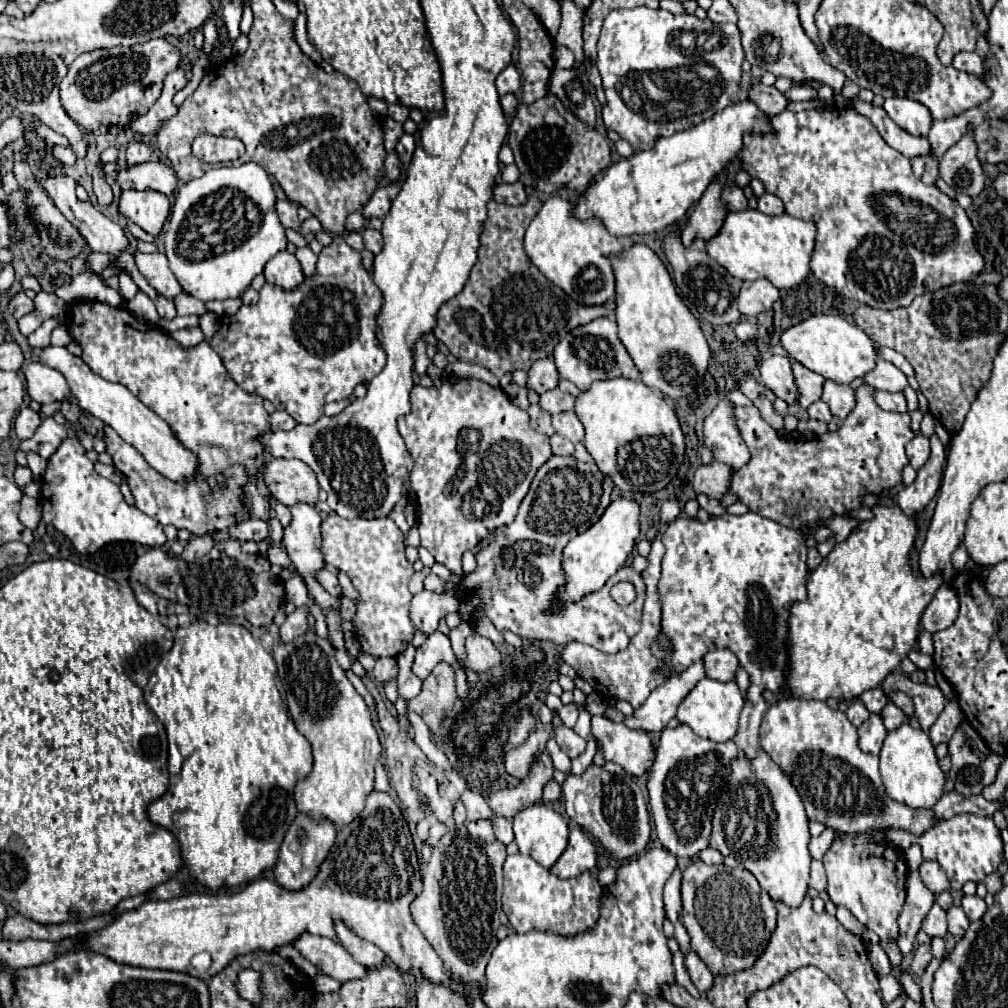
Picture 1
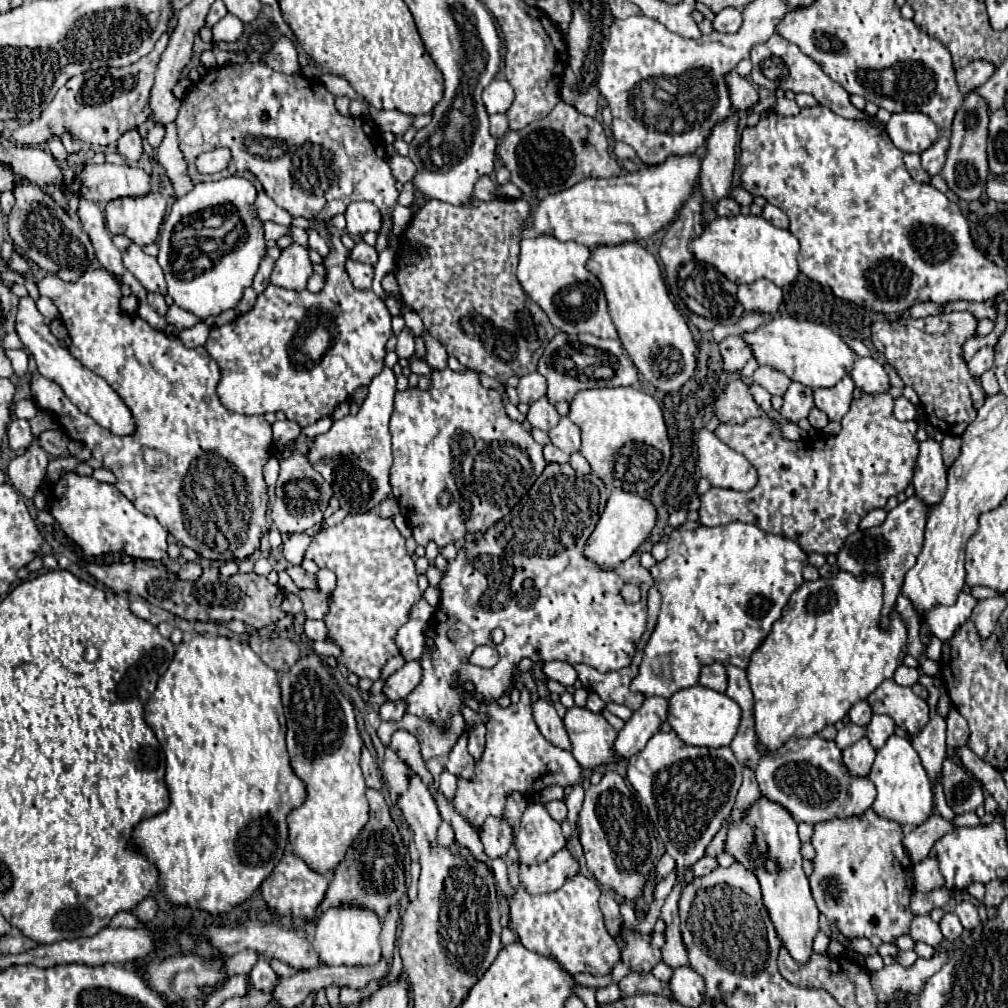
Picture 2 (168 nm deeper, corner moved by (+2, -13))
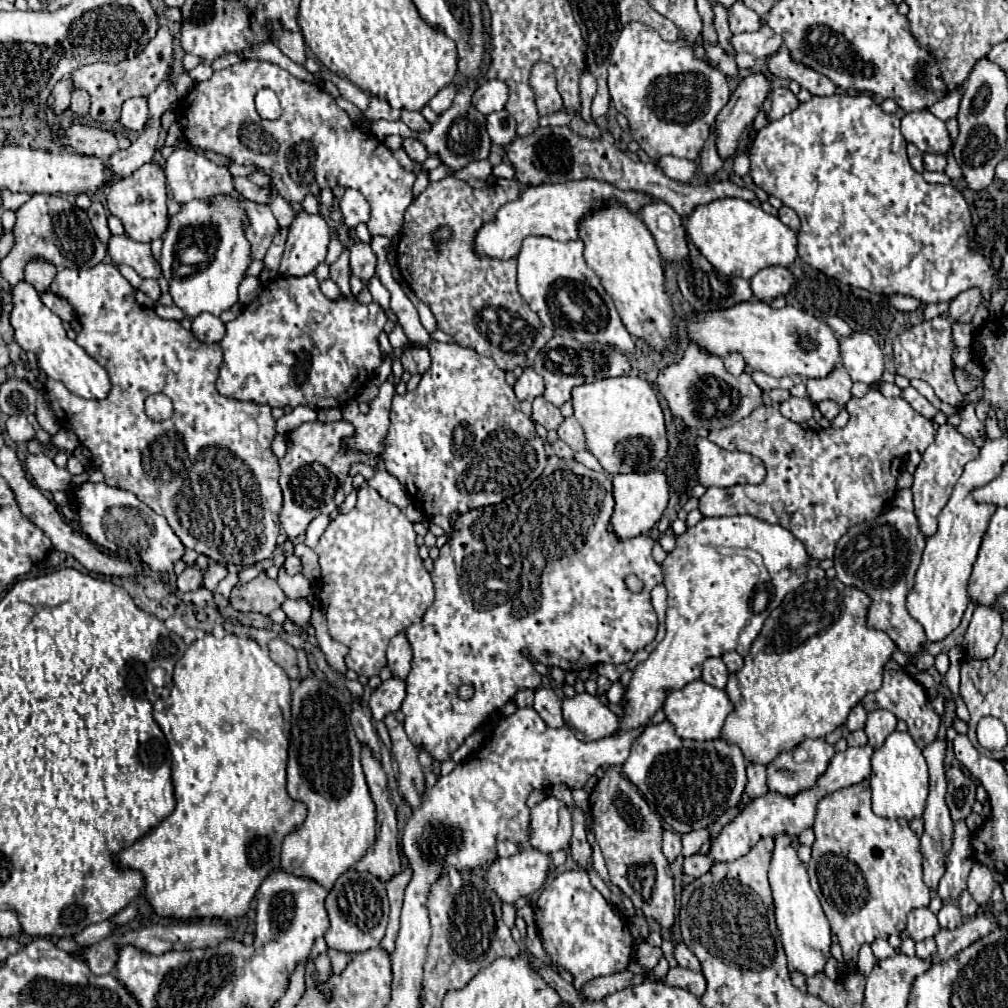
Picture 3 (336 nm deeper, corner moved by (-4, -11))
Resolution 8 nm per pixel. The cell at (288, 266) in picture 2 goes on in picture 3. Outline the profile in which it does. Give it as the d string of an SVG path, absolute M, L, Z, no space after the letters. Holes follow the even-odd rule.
M299 211L289 227L289 237L279 273L285 277L301 277L313 273L325 261L329 245L329 225L315 213Z

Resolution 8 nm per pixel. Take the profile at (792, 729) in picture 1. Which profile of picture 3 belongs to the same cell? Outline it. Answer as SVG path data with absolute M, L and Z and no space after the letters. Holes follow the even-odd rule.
M805 739L801 745L777 755L767 765L769 791L797 795L813 787L833 755L835 749L825 739Z

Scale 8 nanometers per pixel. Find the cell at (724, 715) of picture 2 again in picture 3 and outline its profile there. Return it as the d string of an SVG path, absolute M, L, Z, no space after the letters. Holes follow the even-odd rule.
M697 679L687 683L681 689L671 689L663 701L663 711L671 725L675 727L675 733L681 739L695 739L695 741L711 741L719 739L721 727L727 719L727 715L733 711L733 703L729 701L727 693L723 689L717 689L713 685L707 685L705 681Z

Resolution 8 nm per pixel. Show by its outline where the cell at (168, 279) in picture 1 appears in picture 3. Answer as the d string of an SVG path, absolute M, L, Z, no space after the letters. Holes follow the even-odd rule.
M113 235L107 243L107 253L113 259L113 263L125 263L125 265L133 267L139 273L139 277L143 277L143 279L161 277L161 267L155 261L155 257L151 255L149 243L137 243L125 235L123 237Z

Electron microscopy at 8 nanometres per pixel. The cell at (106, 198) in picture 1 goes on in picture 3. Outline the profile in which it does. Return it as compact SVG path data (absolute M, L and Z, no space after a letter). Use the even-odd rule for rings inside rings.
M75 89L73 99L71 99L71 107L75 109L77 115L87 113L87 109L89 109L89 95L83 89Z

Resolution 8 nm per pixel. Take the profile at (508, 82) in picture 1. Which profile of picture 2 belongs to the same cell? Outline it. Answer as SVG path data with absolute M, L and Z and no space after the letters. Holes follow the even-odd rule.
M495 79L483 91L483 103L485 103L489 115L493 115L493 113L505 113L511 107L513 99L515 99L513 87L505 79Z

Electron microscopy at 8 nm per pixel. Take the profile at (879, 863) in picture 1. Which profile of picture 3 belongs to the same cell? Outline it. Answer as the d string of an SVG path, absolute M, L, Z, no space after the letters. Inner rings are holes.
M869 779L839 789L833 795L821 799L817 805L813 831L815 831L813 855L807 865L809 881L831 923L831 933L835 933L839 939L845 963L855 965L857 953L863 943L873 943L873 939L877 937L887 939L893 933L899 935L905 929L907 913L915 907L929 905L931 891L921 877L923 871L919 837L909 829L909 823L905 819L883 819L871 811Z

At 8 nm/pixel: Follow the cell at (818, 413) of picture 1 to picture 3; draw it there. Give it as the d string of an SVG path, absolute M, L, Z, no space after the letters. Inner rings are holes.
M821 401L819 403L819 409L821 409L821 413L823 413L823 417L825 419L829 419L829 421L833 421L835 417L837 417L837 413L841 411L841 407L835 403L835 401Z

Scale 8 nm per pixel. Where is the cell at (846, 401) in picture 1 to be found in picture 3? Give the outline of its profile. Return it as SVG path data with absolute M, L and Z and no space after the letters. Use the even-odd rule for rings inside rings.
M839 363L837 369L833 369L833 373L829 373L829 377L807 379L807 393L817 403L825 401L825 399L833 399L841 407L845 407L845 403L851 399L851 385L853 385L851 377Z

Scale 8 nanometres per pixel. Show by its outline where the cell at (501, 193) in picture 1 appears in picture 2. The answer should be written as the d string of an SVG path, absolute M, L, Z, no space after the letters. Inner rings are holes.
M481 177L479 181L477 181L477 185L475 185L475 197L477 199L481 199L481 201L493 201L495 199L495 183L489 179L489 177Z

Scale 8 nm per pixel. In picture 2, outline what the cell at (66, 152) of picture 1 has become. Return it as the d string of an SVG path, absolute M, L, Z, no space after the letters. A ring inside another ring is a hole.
M53 137L49 143L47 143L47 147L49 147L49 151L51 151L51 155L57 159L57 161L65 161L67 159L67 151L65 151L65 147L63 147L63 143L61 143L61 139L57 139L57 137Z

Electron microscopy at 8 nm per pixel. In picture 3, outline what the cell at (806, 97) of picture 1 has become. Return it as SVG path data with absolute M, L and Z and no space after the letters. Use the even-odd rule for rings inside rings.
M775 87L771 91L771 117L783 117L799 107L797 97L789 91L789 87Z

